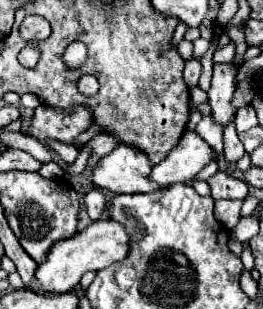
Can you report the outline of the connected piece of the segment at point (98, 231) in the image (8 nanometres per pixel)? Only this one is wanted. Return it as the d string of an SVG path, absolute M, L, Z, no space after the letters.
M109 218L91 222L83 232L67 240L59 240L51 246L47 260L41 262L35 270L35 284L41 292L67 292L79 284L81 276L89 270L103 270L113 262L119 262L127 256L127 232L121 224L111 222Z

